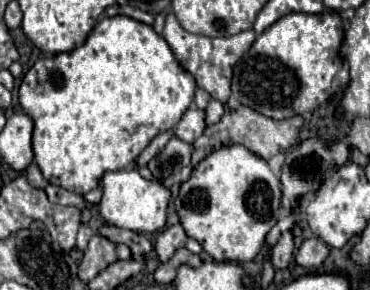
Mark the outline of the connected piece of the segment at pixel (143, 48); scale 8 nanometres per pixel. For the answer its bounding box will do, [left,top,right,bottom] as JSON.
[18,16,196,194]

